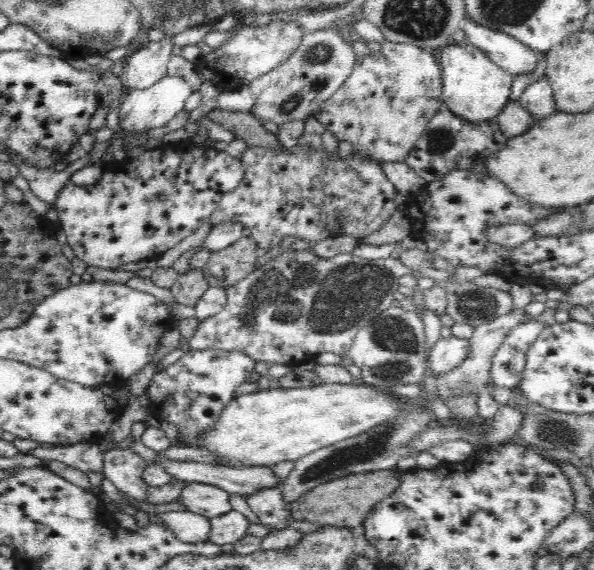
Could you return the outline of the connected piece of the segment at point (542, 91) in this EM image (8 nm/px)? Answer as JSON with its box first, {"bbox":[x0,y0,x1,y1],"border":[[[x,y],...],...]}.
{"bbox":[518,74,557,120],"border":[[[545,74],[539,80],[532,80],[525,87],[525,91],[523,91],[518,102],[535,120],[545,119],[548,115],[557,112],[552,91],[553,88]]]}

